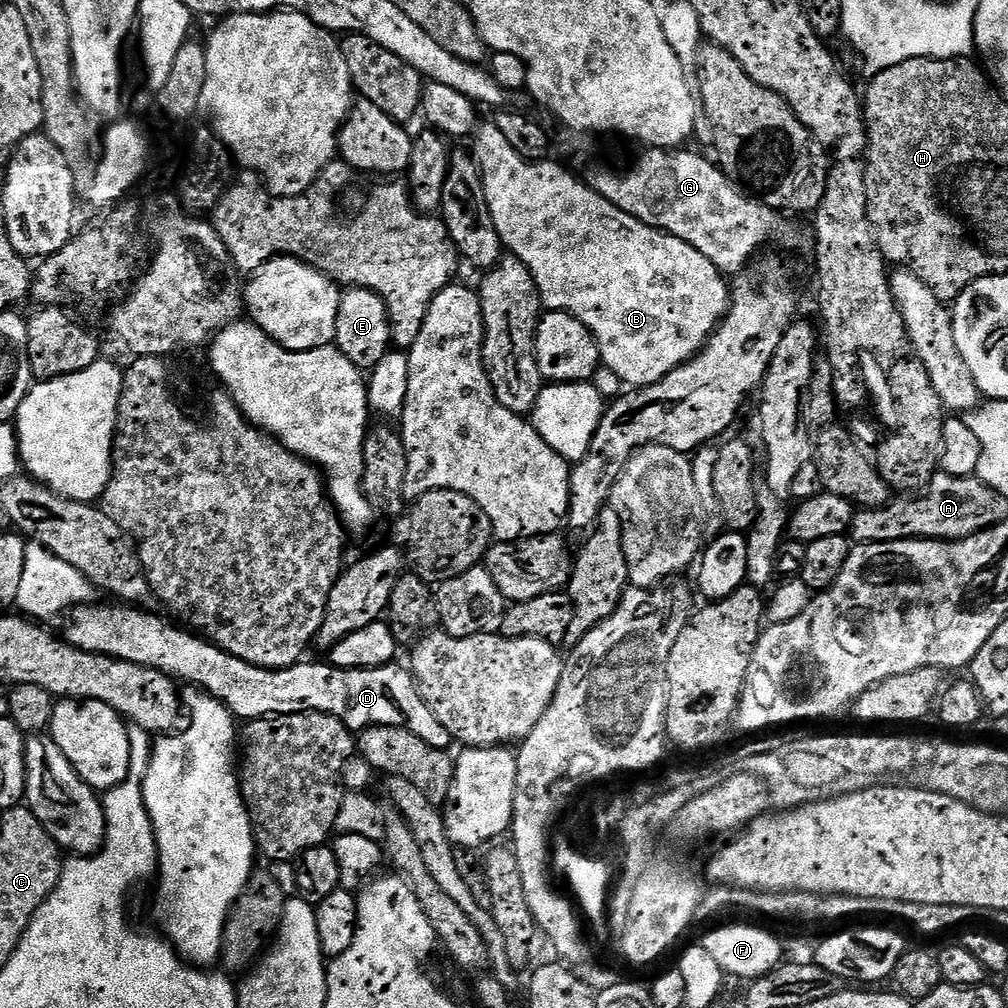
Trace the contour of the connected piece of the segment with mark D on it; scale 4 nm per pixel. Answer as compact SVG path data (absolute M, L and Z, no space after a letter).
M77 606L71 609L67 617L68 629L62 632L63 639L81 648L83 652L96 652L99 656L113 656L116 660L125 660L131 664L141 664L147 668L156 668L165 672L177 681L185 680L188 686L195 686L216 700L220 700L237 721L262 720L269 716L289 716L295 712L325 712L338 718L347 728L363 730L377 724L405 728L418 738L430 742L430 746L445 750L453 747L452 735L434 718L430 706L420 696L420 689L409 669L396 668L333 668L331 663L324 664L291 664L288 668L256 668L250 662L238 658L222 649L211 640L200 634L193 634L183 627L175 628L148 612L140 612L136 606L116 606L120 608L92 608L93 606Z

